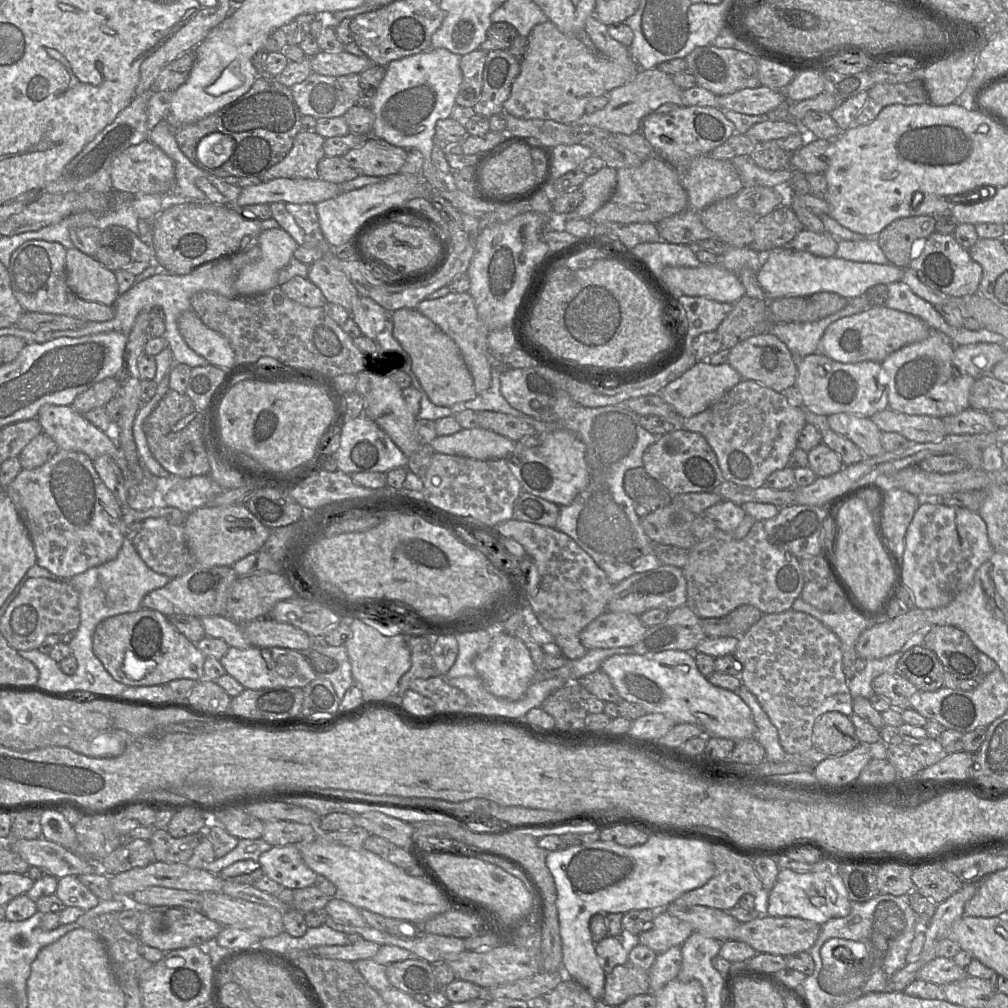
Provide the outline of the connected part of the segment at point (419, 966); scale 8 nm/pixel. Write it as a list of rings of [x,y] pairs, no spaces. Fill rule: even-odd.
[[[406,959],[386,966],[391,985],[410,995],[441,989],[434,976],[433,964],[424,959]]]

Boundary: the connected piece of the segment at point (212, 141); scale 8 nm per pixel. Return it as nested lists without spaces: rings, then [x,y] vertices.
[[[211,133],[203,137],[196,148],[199,161],[208,168],[223,165],[234,150],[233,139],[222,133]]]

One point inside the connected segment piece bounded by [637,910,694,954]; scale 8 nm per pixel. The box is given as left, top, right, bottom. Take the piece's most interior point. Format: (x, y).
(666, 931)

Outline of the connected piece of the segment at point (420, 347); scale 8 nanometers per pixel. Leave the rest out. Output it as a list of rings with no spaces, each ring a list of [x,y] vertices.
[[[416,308],[392,312],[393,336],[411,359],[411,368],[430,401],[437,406],[451,407],[474,399],[477,394],[473,377],[457,344]]]

